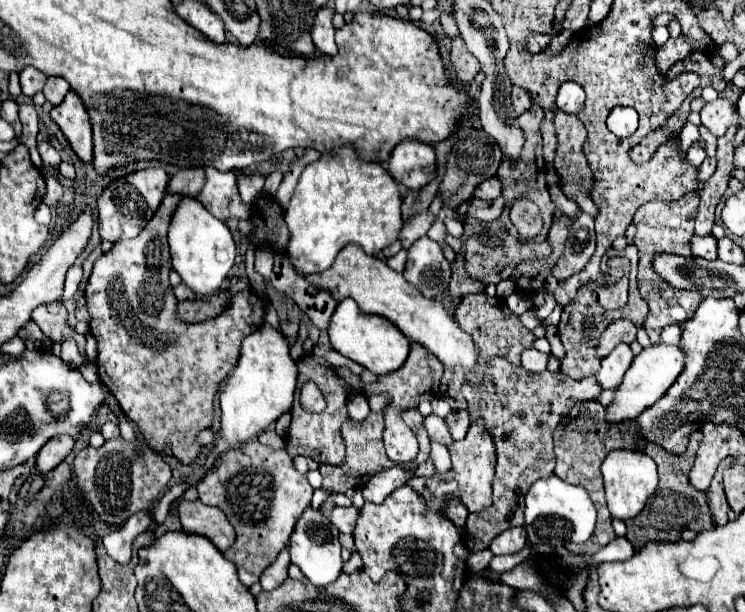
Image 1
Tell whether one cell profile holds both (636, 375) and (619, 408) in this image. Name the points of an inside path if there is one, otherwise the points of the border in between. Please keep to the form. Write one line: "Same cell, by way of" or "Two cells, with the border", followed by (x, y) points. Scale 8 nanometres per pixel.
Same cell, by way of (645, 386)

